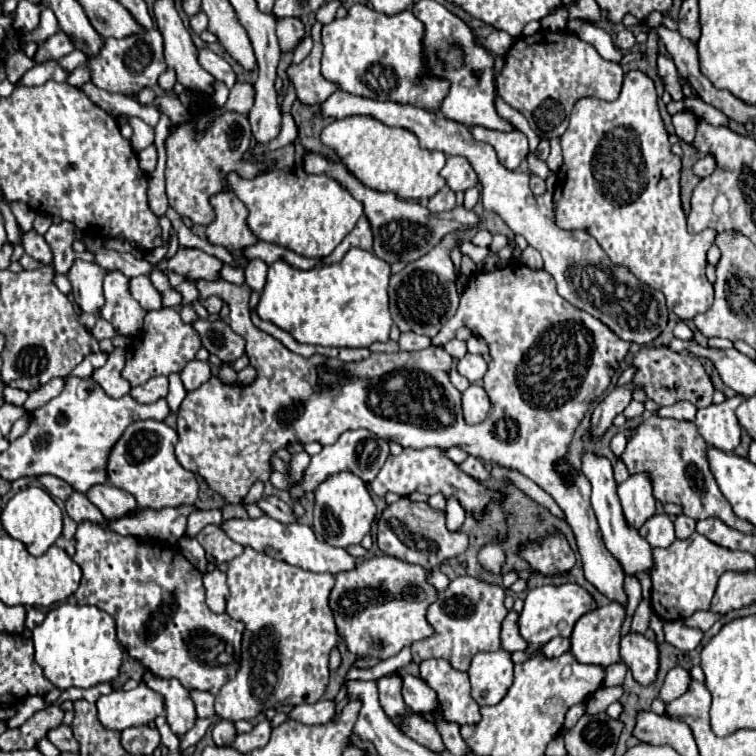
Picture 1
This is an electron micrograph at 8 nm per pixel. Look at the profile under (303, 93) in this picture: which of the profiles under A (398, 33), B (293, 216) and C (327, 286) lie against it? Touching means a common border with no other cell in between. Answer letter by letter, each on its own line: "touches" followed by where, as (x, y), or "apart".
A: touches (321, 59)
B: apart
C: apart

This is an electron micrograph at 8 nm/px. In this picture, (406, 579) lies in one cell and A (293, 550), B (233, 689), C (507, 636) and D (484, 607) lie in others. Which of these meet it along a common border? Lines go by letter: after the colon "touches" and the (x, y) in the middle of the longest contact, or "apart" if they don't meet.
A: touches (349, 569)
B: touches (331, 609)
C: apart
D: touches (428, 621)

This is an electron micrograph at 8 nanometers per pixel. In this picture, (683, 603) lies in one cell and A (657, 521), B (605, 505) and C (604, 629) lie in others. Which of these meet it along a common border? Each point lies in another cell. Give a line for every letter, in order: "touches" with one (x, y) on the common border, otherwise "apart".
A: touches (664, 547)
B: touches (652, 559)
C: apart

